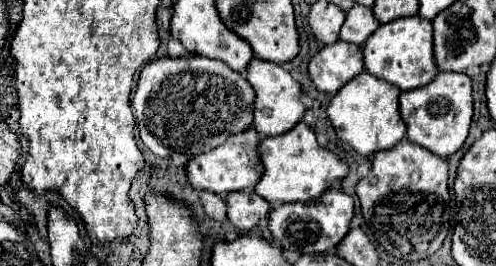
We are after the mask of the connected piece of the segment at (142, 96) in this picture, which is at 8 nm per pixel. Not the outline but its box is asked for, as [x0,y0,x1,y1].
[133,55,253,157]

